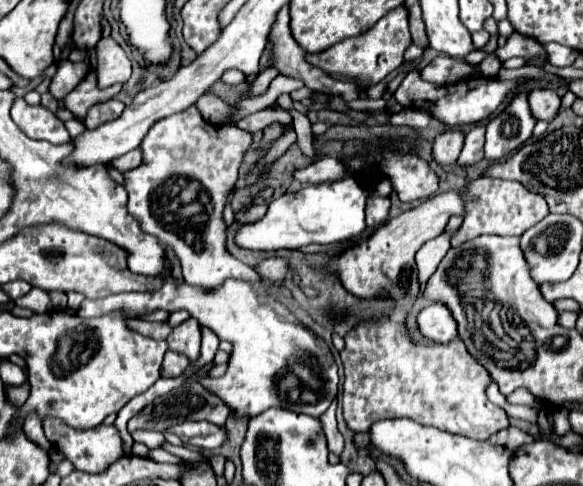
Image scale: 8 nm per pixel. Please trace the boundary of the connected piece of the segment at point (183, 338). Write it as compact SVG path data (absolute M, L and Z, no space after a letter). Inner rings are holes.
M195 318L185 320L177 328L173 328L173 332L169 334L167 342L169 342L169 350L187 354L191 362L197 360L199 346L201 346L201 328L199 328L199 322Z

